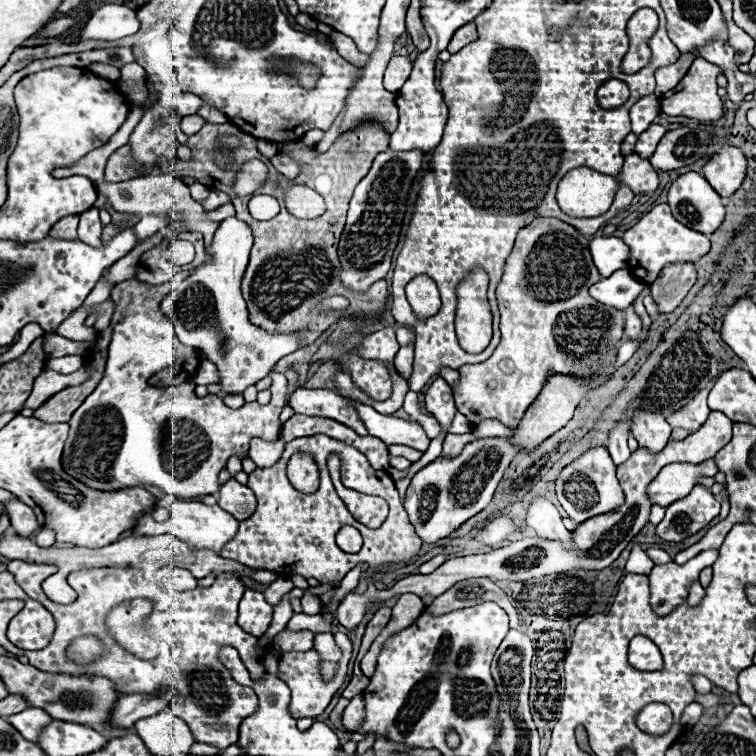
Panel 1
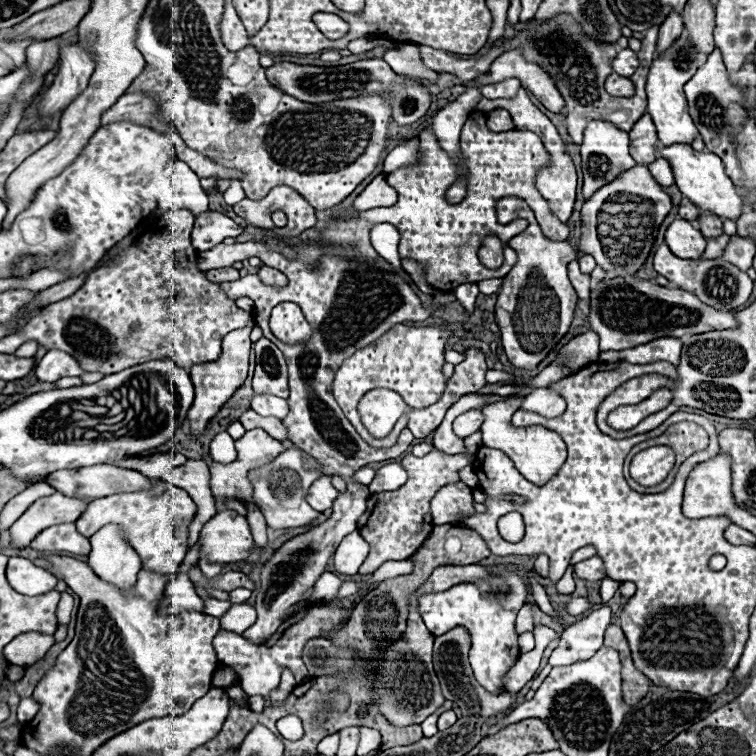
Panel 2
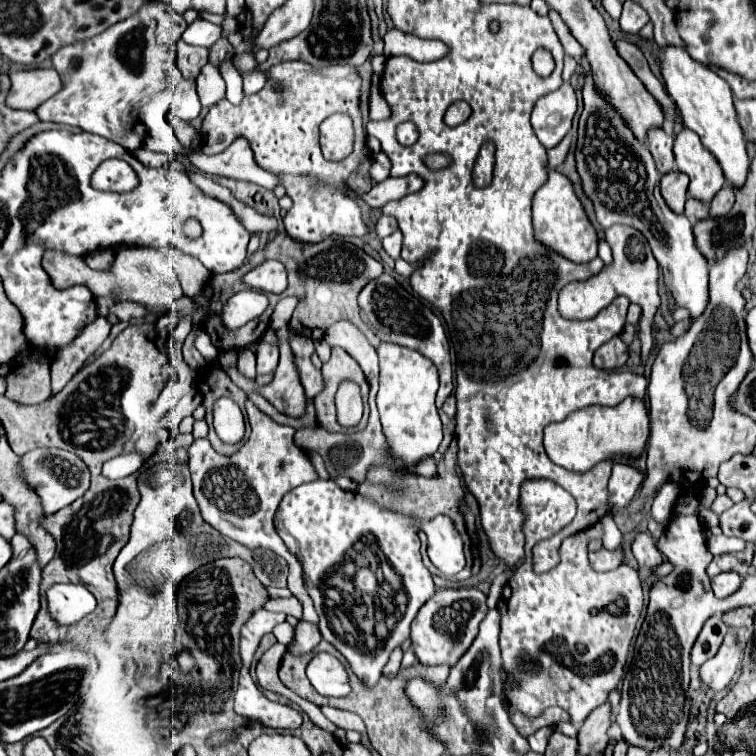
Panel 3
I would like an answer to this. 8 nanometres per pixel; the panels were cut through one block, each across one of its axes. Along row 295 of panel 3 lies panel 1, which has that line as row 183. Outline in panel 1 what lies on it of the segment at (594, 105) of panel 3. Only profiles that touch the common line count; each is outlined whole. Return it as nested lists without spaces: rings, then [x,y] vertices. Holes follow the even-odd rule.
[[[698,172],[680,174],[672,182],[668,190],[668,204],[676,220],[704,234],[716,232],[726,214],[720,196]]]

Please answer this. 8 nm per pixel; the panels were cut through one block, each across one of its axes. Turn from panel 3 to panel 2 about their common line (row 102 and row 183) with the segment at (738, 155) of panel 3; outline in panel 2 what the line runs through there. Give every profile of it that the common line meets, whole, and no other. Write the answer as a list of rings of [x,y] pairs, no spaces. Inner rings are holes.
[[[672,144],[672,146],[660,146],[658,156],[664,156],[670,160],[674,170],[674,180],[678,190],[692,200],[702,212],[712,212],[720,218],[738,220],[742,214],[742,196],[738,194],[738,188],[732,184],[732,180],[724,172],[722,160],[712,152],[696,152],[688,144]]]

